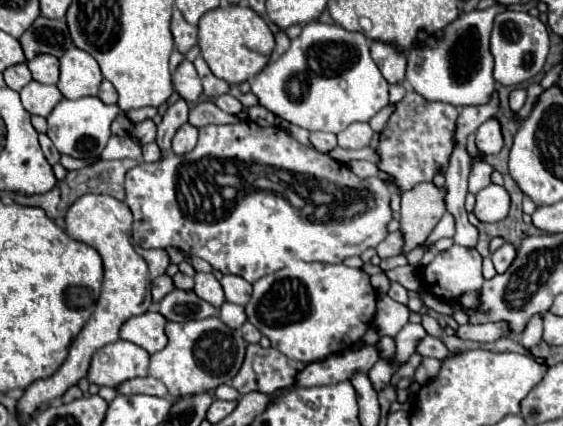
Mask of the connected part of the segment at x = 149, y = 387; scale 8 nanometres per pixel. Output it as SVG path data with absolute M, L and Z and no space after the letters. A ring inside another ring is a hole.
M155 377L131 379L127 383L121 383L117 387L117 391L121 395L137 395L137 393L143 393L143 395L155 395L155 397L169 397L167 387L163 387L163 383L159 379L155 379Z

